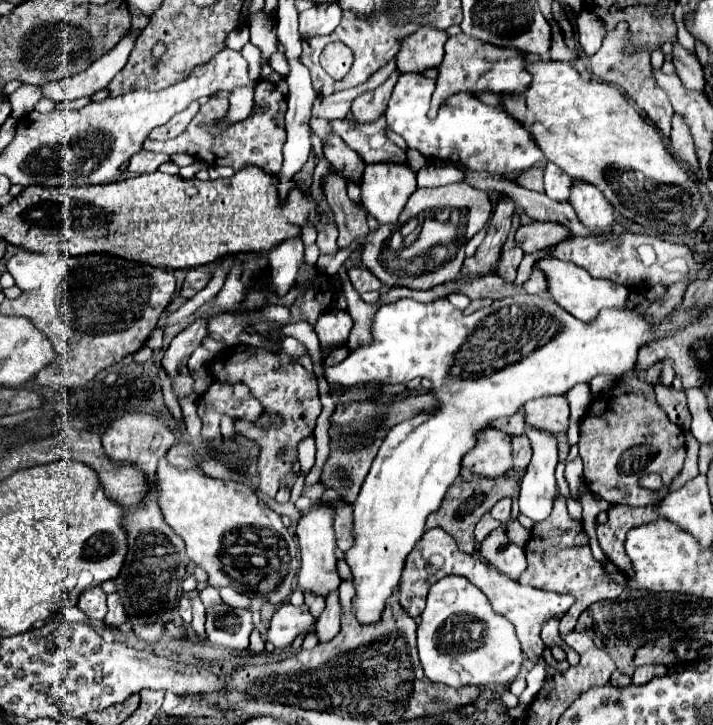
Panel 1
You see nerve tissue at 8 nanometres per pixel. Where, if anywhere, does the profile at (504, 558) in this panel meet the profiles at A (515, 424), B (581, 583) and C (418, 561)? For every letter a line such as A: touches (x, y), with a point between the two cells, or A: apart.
A: apart
B: touches (526, 562)
C: touches (495, 567)

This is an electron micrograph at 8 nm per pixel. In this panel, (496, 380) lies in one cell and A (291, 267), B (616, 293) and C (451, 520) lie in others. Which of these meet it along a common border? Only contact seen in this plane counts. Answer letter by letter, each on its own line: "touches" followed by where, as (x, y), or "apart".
A: apart
B: touches (579, 319)
C: touches (440, 502)

